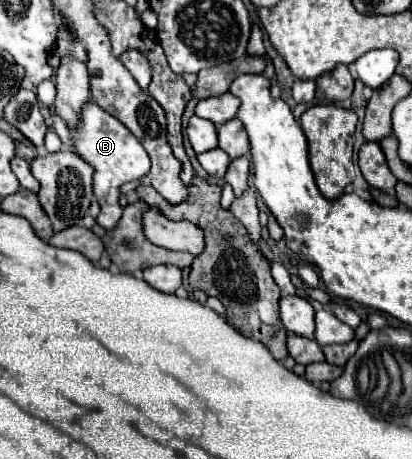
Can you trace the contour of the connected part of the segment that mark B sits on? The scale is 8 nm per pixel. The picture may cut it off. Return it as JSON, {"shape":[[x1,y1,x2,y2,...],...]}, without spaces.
{"shape":[[89,99,83,105,79,123,77,127,69,129,69,135,73,141,75,153,95,169,93,193,101,205,97,223,103,229,113,229,121,219,121,211,123,211,123,207,119,205,121,187,149,173,149,155,145,153,143,145,131,135,131,131,125,125,121,125,121,121,117,121,113,115,105,113,105,109,99,109,99,105,93,99]]}

